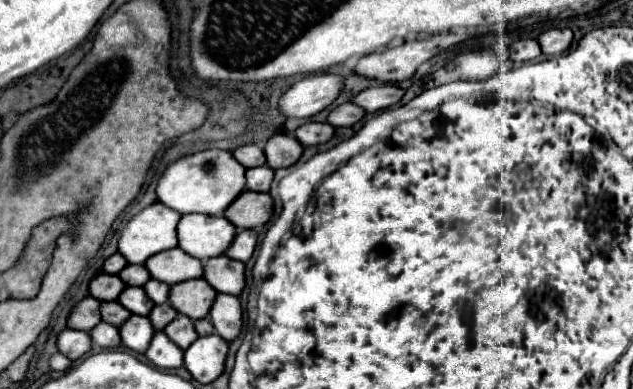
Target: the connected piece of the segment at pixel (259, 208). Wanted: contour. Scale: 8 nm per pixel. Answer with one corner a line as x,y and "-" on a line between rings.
243,191
223,213
237,229
255,229
265,225
273,215
273,199
269,193

